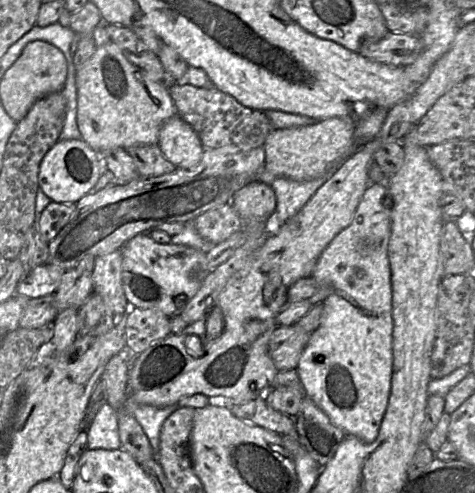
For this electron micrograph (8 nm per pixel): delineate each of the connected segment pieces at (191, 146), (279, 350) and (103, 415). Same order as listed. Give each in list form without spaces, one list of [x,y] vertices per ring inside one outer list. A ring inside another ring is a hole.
[[[178,114],[163,124],[157,144],[171,163],[184,169],[196,166],[205,149],[197,133]]]
[[[295,324],[276,328],[269,341],[269,355],[279,371],[297,368],[310,336]]]
[[[104,404],[99,408],[87,430],[87,435],[89,449],[122,448],[117,413],[109,404]]]

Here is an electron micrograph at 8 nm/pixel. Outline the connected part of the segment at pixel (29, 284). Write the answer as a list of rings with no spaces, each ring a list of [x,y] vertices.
[[[52,264],[37,266],[18,283],[17,294],[29,298],[54,294],[64,272],[62,268]]]

